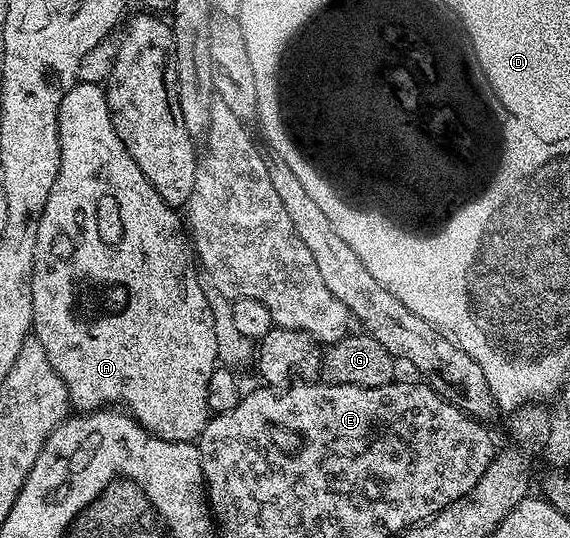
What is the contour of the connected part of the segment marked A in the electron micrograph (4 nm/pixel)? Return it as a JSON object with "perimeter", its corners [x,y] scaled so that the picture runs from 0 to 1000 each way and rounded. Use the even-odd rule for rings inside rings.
{"perimeter":[[[133,152],[107,182],[107,197],[100,212],[100,242],[107,271],[107,312],[100,316],[100,338],[93,338],[93,353],[86,353],[86,375],[79,375],[79,390],[72,398],[72,420],[65,420],[65,465],[58,472],[58,625],[79,643],[79,658],[86,658],[86,673],[93,673],[93,688],[114,710],[118,730],[125,742],[123,757],[140,768],[172,766],[189,755],[214,755],[239,784],[265,809],[284,818],[325,822],[347,820],[349,809],[360,799],[367,779],[363,755],[363,719],[367,695],[386,675],[381,651],[381,626],[375,621],[375,587],[353,543],[346,524],[346,483],[339,474],[339,455],[325,429],[323,411],[316,396],[268,353],[261,331],[247,323],[247,309],[233,301],[233,286],[219,279],[219,264],[205,257],[205,242],[198,242],[195,206],[188,195],[186,169],[172,156]]]}

